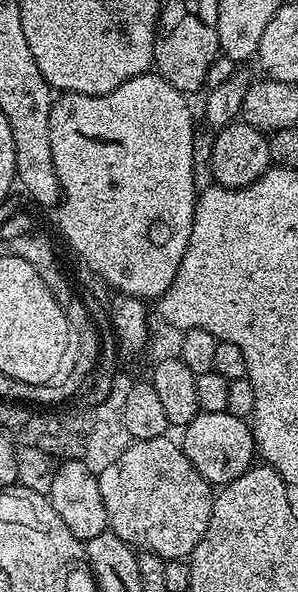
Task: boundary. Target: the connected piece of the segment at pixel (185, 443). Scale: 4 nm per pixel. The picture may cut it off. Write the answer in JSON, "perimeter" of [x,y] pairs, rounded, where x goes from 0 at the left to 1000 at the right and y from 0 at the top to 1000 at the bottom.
{"perimeter":[[[664,696],[607,726],[604,750],[617,769],[685,802],[708,821],[742,823],[805,809],[859,779],[852,757],[852,726],[815,706],[775,698],[685,698]]]}

